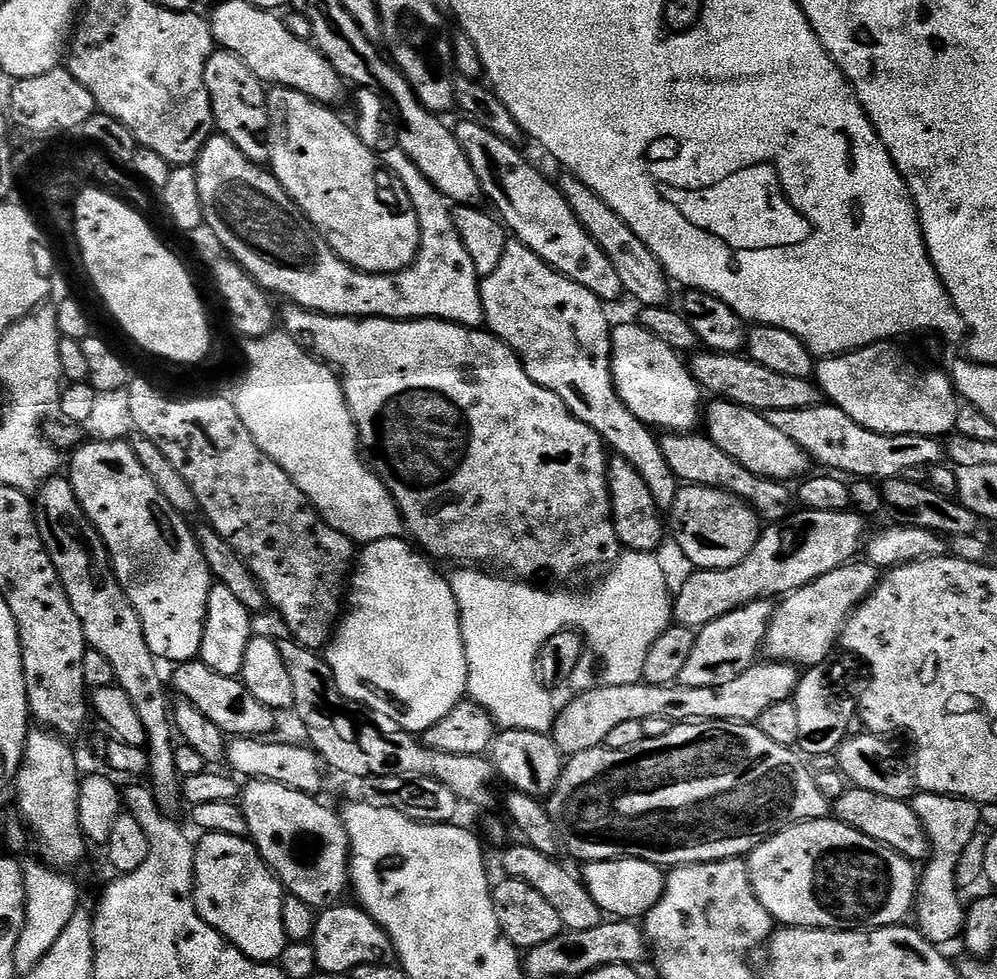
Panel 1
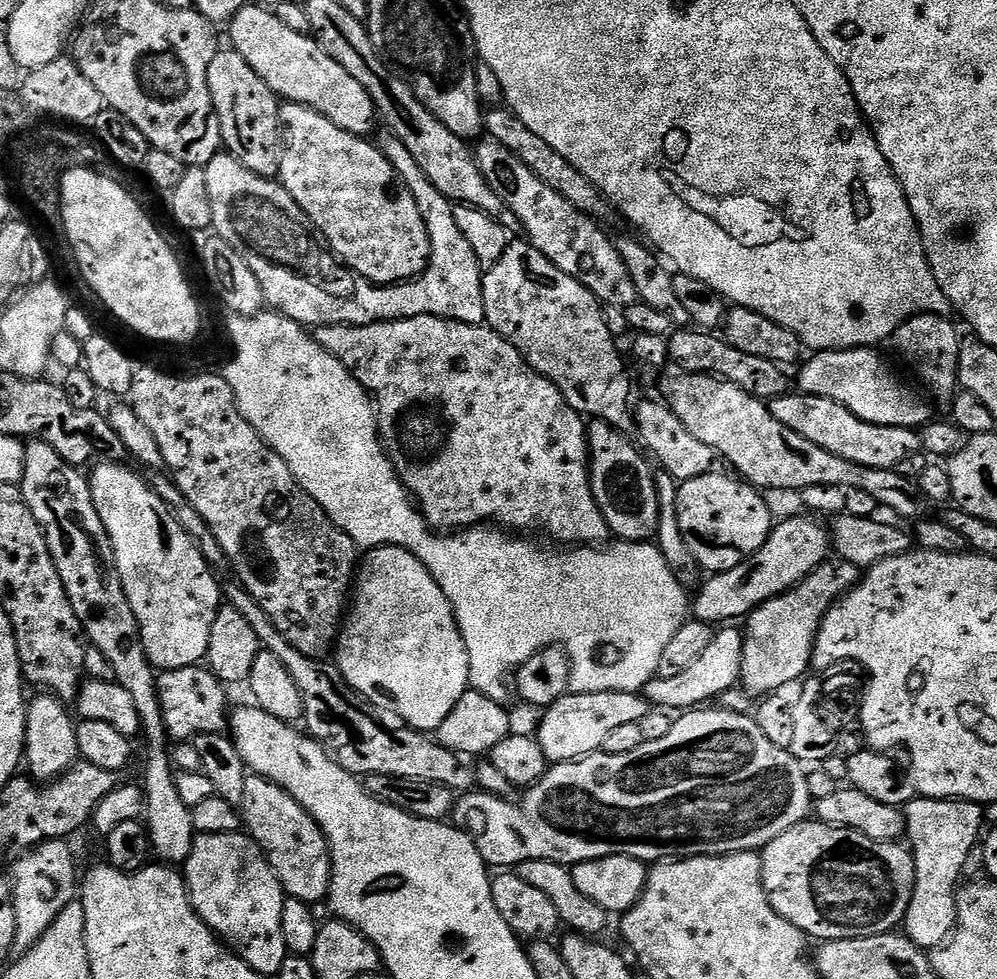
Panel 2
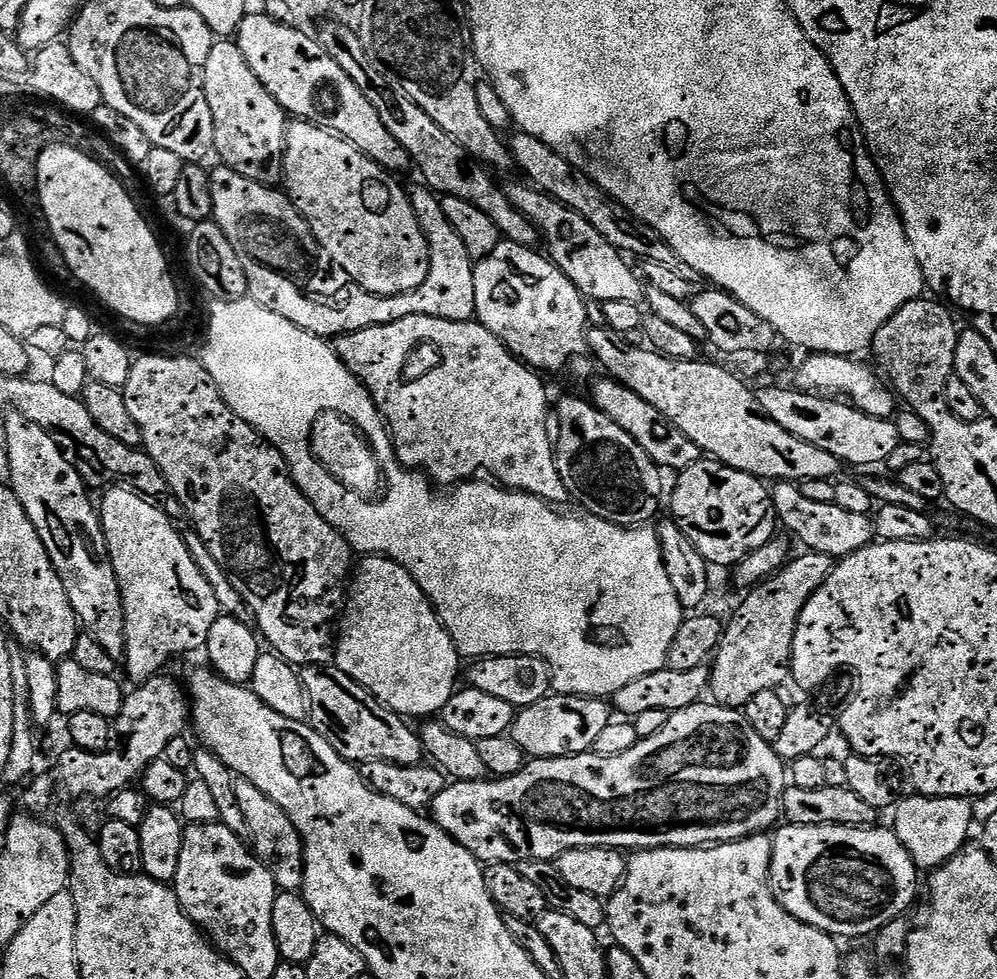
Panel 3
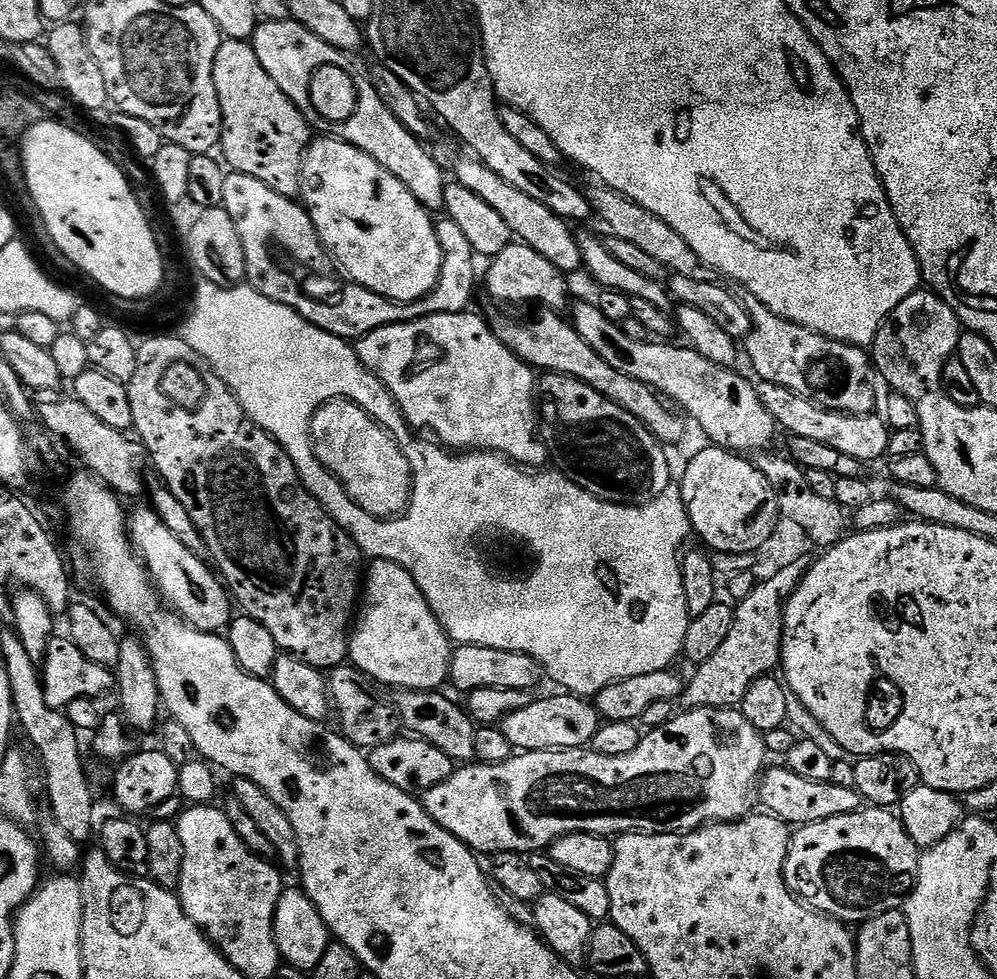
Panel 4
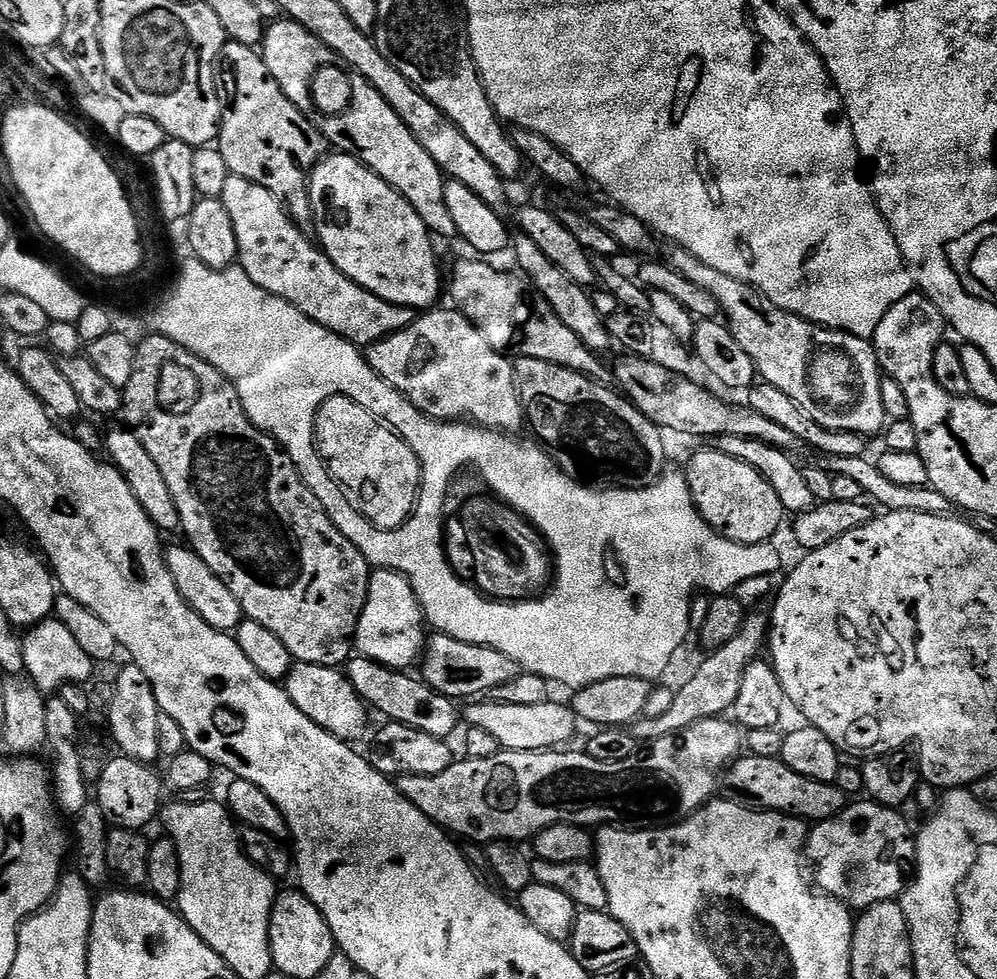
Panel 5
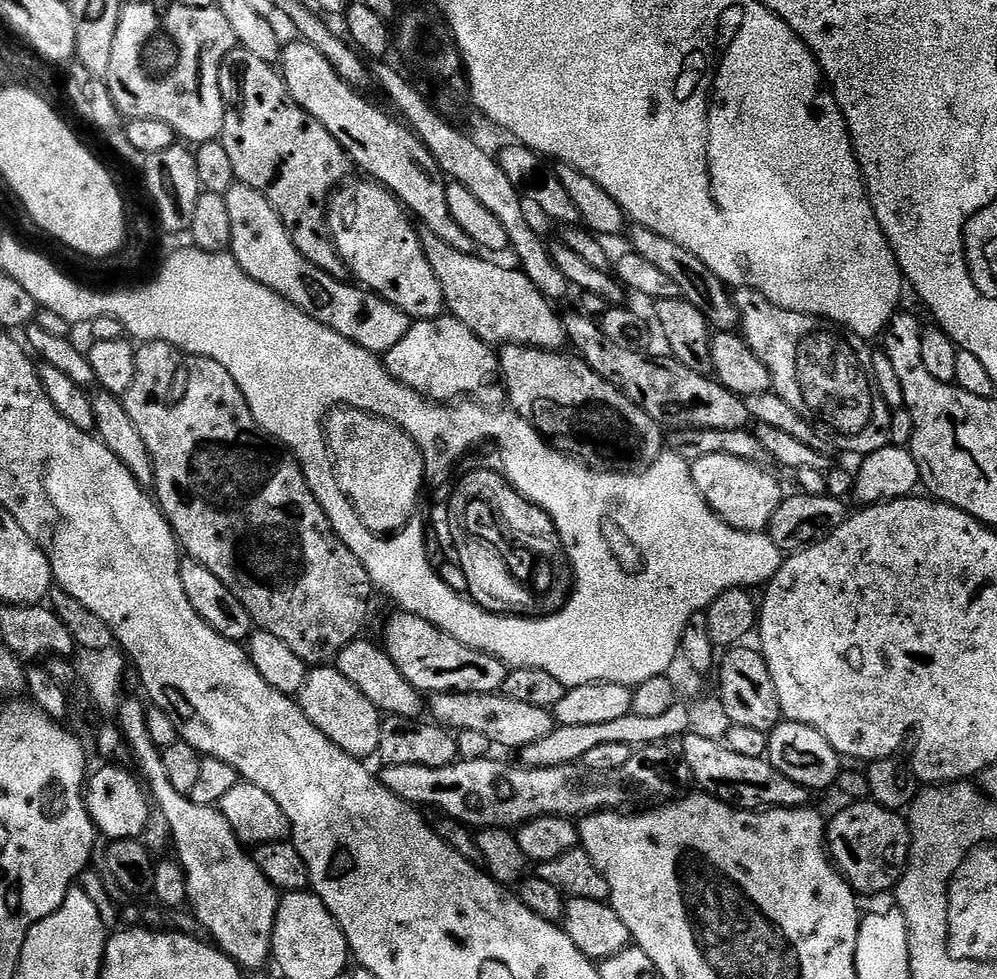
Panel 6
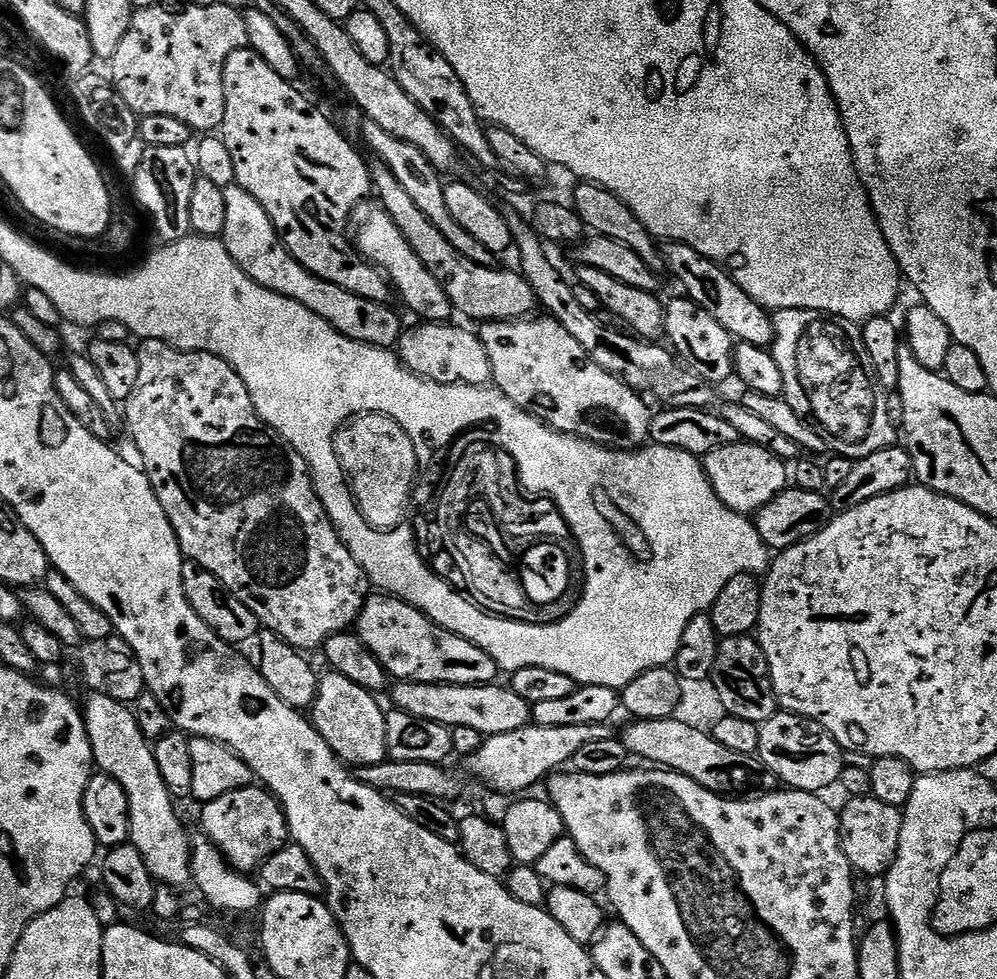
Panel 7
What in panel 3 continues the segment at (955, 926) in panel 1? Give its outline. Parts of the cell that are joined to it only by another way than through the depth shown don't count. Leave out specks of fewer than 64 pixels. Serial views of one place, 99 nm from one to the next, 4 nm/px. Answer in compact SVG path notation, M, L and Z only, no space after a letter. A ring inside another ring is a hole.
M913 794L896 805L893 815L893 831L920 870L935 870L956 856L967 845L975 823L972 803L967 797Z

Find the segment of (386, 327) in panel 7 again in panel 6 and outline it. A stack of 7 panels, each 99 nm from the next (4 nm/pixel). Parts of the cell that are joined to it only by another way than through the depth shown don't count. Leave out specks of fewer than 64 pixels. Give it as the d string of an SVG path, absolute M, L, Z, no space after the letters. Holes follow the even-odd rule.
M237 182L224 197L228 213L230 213L230 238L232 239L230 255L254 282L266 286L266 290L278 294L286 303L302 310L307 316L318 321L322 327L342 334L342 338L362 346L368 352L377 354L389 352L394 350L394 346L398 346L398 342L402 342L402 338L406 338L410 327L409 316L390 302L377 296L376 293L368 291L367 288L357 286L355 283L347 284L347 279L326 274L326 270L322 270L318 266L314 266L314 262L302 258L298 246L294 246L294 242L282 222L282 218L278 218L274 206L270 206L270 202L266 202L266 198L262 198L262 194L258 194L258 190Z

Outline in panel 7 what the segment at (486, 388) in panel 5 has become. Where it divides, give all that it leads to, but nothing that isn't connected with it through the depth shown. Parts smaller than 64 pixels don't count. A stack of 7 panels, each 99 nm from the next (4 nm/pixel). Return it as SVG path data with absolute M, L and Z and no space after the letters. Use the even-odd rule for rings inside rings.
M420 322L417 325L417 328L412 328L409 332L407 329L401 335L398 345L400 363L412 371L415 376L421 376L424 380L433 380L439 384L479 384L484 386L492 380L490 358L475 331L467 332L464 328L455 328L455 323L452 322L446 324Z

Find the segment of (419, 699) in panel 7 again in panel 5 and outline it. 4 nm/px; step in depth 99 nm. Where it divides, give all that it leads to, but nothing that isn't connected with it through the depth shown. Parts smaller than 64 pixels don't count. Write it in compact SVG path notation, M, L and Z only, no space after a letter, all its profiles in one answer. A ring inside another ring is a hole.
M480 698L469 703L468 706L469 708L465 712L463 709L462 712L463 719L464 716L468 719L467 727L486 730L500 743L501 749L505 752L546 752L563 749L567 745L564 743L575 734L576 727L578 727L576 713L571 707L567 703L555 704L555 699L552 698L546 702L538 702L538 706L510 706L510 702L494 702L487 698Z

